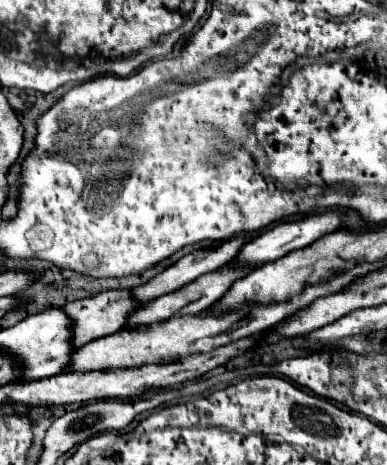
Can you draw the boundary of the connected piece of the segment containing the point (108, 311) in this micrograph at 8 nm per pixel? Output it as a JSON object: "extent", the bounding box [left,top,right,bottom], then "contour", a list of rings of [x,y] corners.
{"extent":[64,289,140,347],"contour":[[[122,289],[122,291],[104,291],[104,293],[98,293],[94,297],[88,297],[88,299],[80,299],[80,301],[72,301],[64,307],[64,311],[72,317],[74,321],[74,329],[72,329],[72,339],[76,343],[76,347],[82,347],[94,339],[100,339],[104,335],[112,335],[116,331],[120,331],[126,321],[130,319],[130,315],[140,309],[140,301],[134,299],[132,291],[128,289]]]}

